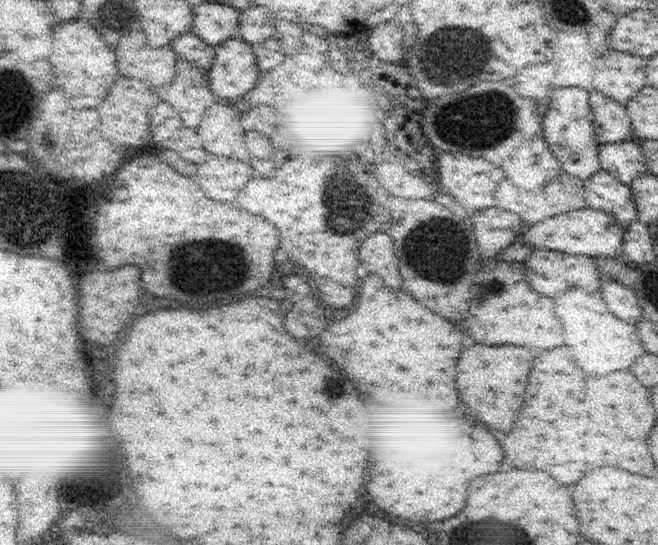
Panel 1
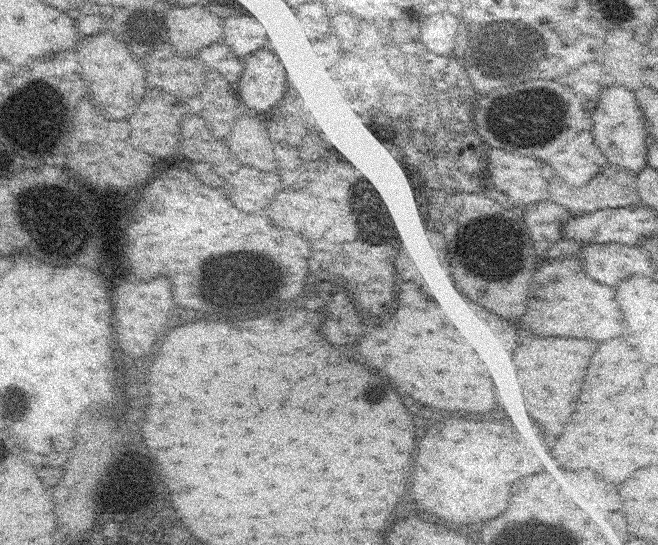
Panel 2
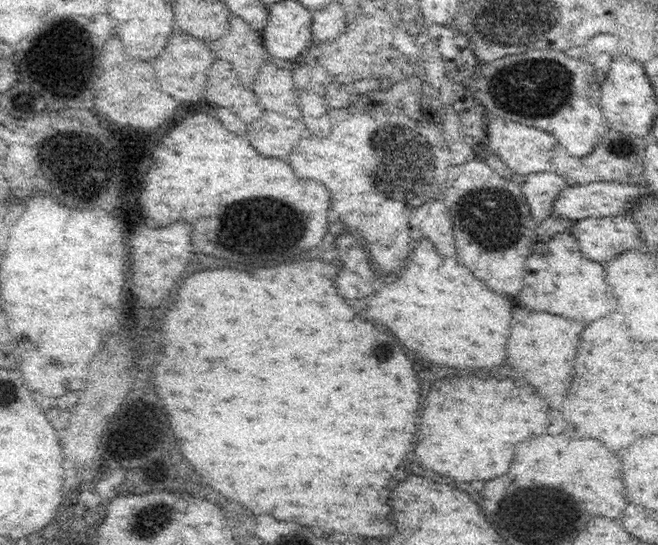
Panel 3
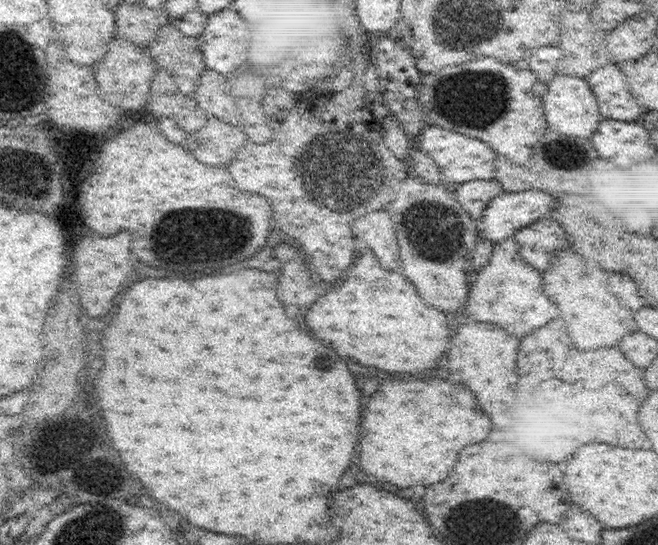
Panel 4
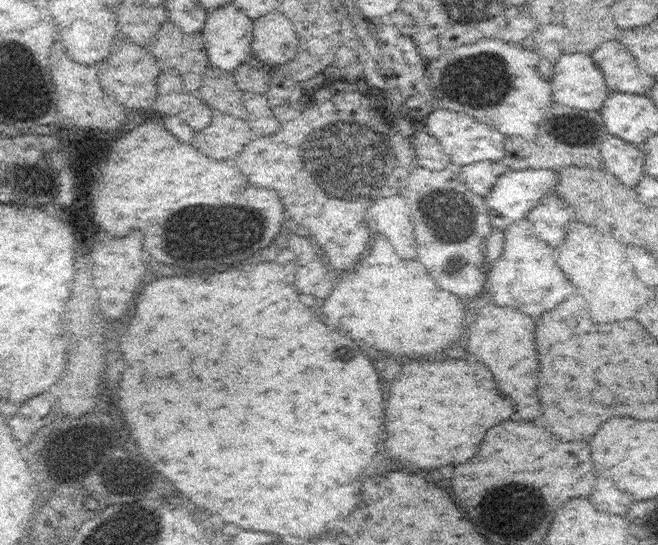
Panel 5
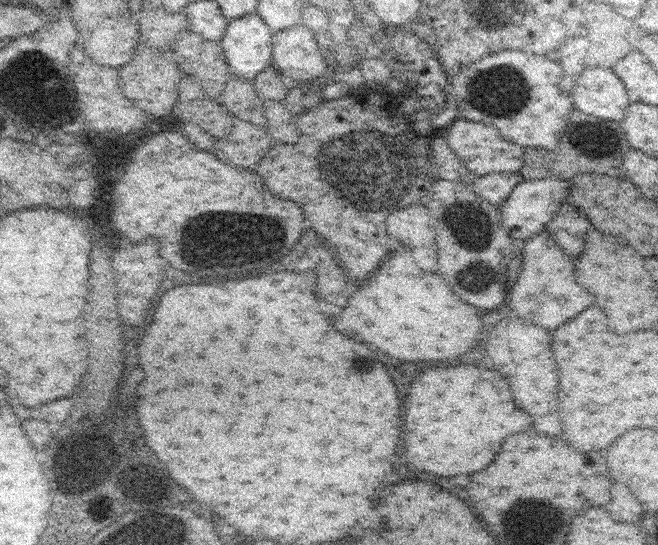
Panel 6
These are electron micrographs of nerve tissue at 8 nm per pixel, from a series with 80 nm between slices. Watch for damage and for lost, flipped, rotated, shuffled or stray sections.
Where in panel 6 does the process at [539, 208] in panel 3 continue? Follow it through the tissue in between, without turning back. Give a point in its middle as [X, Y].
[495, 188]

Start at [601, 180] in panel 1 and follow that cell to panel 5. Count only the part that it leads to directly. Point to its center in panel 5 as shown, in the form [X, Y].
[626, 161]

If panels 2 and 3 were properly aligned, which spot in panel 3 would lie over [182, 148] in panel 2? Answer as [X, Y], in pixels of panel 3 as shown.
[210, 94]

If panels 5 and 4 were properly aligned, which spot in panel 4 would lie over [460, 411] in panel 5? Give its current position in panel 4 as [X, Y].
[432, 428]

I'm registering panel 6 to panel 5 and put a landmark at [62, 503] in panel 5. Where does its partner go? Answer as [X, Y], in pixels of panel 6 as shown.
[82, 510]

